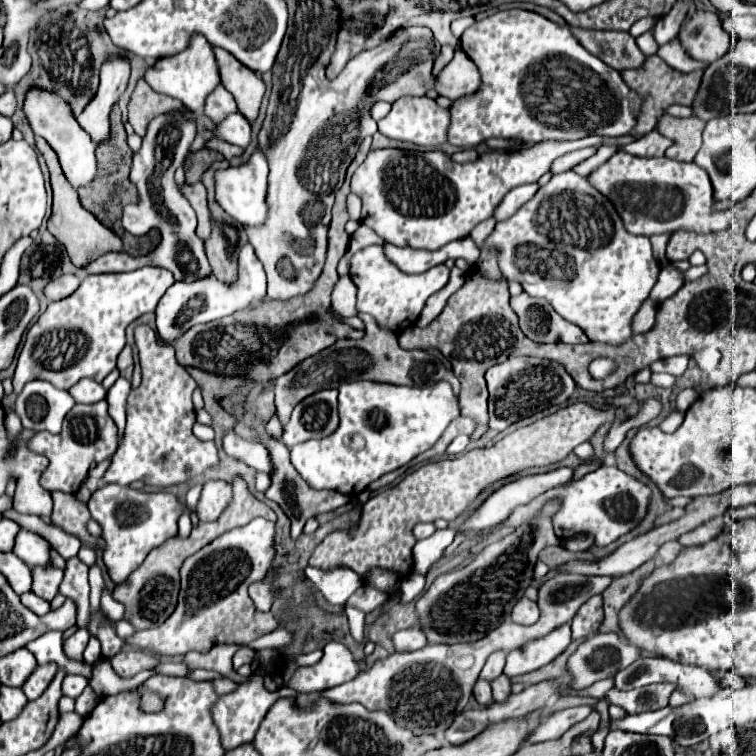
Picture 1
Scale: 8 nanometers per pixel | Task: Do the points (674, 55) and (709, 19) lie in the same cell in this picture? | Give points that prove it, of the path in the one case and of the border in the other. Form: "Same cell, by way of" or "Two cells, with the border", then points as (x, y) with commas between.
Two cells, with the border (679, 37), (684, 52), (690, 58), (699, 60), (707, 65)

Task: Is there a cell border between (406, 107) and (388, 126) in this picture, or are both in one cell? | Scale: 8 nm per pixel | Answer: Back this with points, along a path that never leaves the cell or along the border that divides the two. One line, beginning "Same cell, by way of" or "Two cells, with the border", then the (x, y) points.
Same cell, by way of (399, 116)

